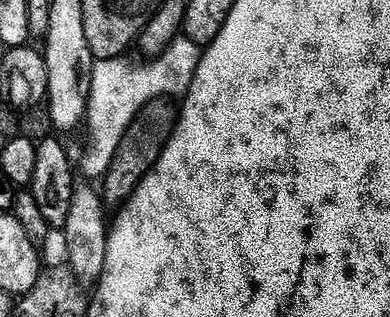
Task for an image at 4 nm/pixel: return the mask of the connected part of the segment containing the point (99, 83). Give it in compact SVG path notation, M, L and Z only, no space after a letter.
M180 35L166 46L159 57L149 63L137 65L127 62L126 58L115 58L113 60L97 59L94 67L94 77L92 79L91 100L87 112L87 128L91 139L87 147L87 154L84 155L81 167L79 166L79 175L82 180L90 183L97 183L106 178L111 170L112 164L123 151L129 136L127 133L142 113L143 109L159 99L169 97L184 98L189 95L196 79L196 73L203 62L202 46L186 35Z

